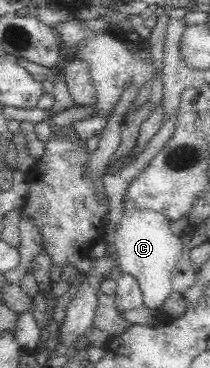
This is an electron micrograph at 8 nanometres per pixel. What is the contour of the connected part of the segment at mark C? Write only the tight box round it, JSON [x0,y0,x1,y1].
[114,204,187,310]

